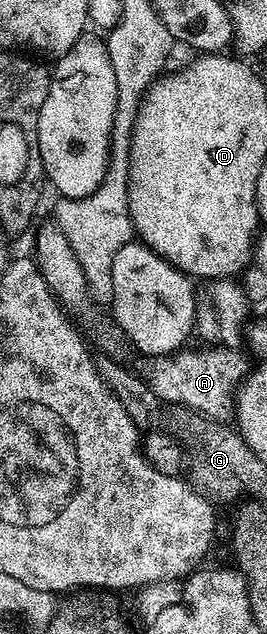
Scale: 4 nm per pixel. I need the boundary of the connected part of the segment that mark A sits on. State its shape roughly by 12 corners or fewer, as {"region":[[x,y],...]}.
{"region":[[185,347],[146,363],[161,403],[216,422],[234,414],[251,361]]}

